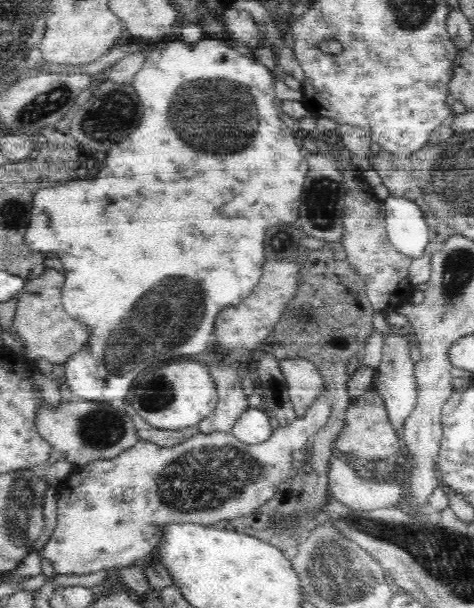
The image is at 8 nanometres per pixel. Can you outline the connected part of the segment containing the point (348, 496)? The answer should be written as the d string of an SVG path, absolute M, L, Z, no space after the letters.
M334 448L326 490L330 498L347 508L363 511L401 506L405 502L406 484L393 478L384 483L367 481L359 477L354 465L339 456Z

